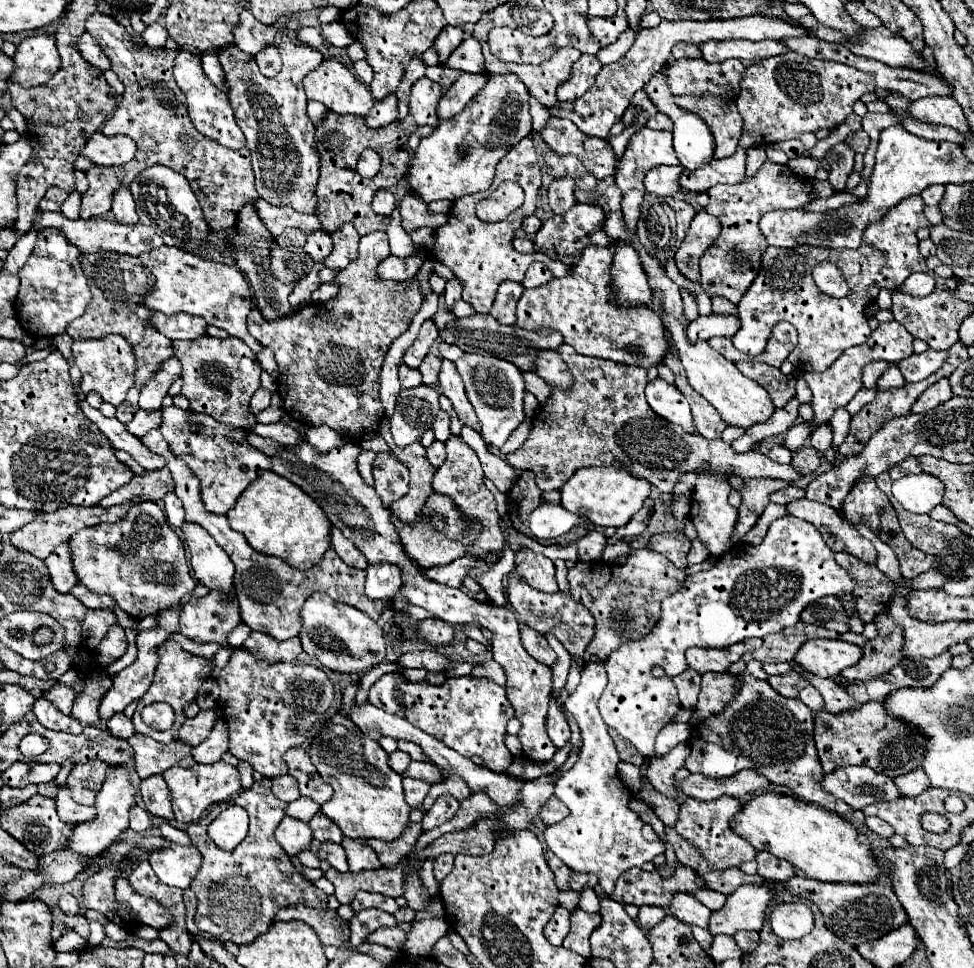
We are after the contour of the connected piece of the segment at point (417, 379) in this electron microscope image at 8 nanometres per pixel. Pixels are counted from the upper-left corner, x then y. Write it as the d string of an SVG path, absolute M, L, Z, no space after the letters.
M407 365L399 367L399 381L401 381L403 389L413 389L413 387L419 387L423 383L421 373L417 369L409 369Z

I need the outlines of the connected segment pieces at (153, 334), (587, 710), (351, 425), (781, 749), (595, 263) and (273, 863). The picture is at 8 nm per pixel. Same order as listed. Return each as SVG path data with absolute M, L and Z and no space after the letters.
M89 253L81 255L79 261L89 281L93 299L83 317L69 323L67 333L73 339L101 339L105 335L117 333L123 335L133 348L137 348L134 349L137 359L135 385L128 391L126 401L138 410L141 388L161 367L161 361L167 361L173 355L173 341L163 333L157 333L157 329L151 325L153 309L145 309L145 305L141 305L141 297L145 297L153 285L153 275L145 271L145 265L141 265L139 257L125 257L121 253Z
M587 663L581 673L581 683L575 693L565 701L567 713L571 713L581 729L583 745L579 753L579 761L555 783L555 797L569 807L569 815L545 829L547 847L563 859L567 867L581 873L595 873L599 877L599 885L605 893L613 893L613 885L617 877L635 867L651 861L659 853L665 851L663 843L647 843L641 835L641 827L645 821L629 807L633 799L633 791L627 789L617 777L617 751L613 739L607 733L607 725L599 715L597 701L607 685L607 673L603 663Z
M385 231L369 233L359 241L359 257L347 269L343 269L333 283L339 285L337 297L329 301L309 303L297 309L289 317L279 317L277 321L265 321L259 309L251 309L247 317L249 333L261 341L261 345L269 347L275 353L275 361L279 365L277 375L277 391L283 399L285 411L301 425L329 425L341 437L351 443L361 443L371 439L379 431L379 423L383 419L383 403L379 399L379 371L385 359L385 353L393 339L397 339L403 331L407 331L411 317L421 307L421 293L417 281L387 281L377 275L379 263L389 257L389 241Z
M743 673L741 679L743 687L735 701L719 715L693 727L689 737L691 755L687 757L685 767L691 773L701 773L715 779L731 777L741 769L755 769L773 785L787 787L791 793L809 803L817 803L819 807L841 817L853 815L853 809L845 805L845 801L835 799L819 787L823 769L813 743L813 713L805 709L805 703L779 695L767 681L761 681L749 673Z
M587 245L581 253L577 267L569 271L569 277L553 279L543 287L525 289L517 303L517 327L527 331L553 329L559 331L567 345L571 345L581 355L611 359L627 365L649 367L661 363L667 343L663 337L661 319L649 309L619 309L609 305L609 267L613 251L609 257L607 247Z
M263 777L261 781L255 781L251 789L241 791L233 801L249 813L249 833L233 851L215 847L215 843L207 835L207 825L203 825L201 821L187 827L191 843L203 855L203 865L193 879L193 885L189 887L199 901L195 925L201 931L213 933L221 941L231 941L237 945L255 941L269 929L269 925L273 923L273 915L281 907L289 907L295 903L303 903L315 909L327 907L327 895L295 869L291 857L273 837L279 821L285 817L287 805L273 795L269 785L271 779Z

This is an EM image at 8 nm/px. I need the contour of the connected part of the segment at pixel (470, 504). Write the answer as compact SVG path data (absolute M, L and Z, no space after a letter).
M451 435L445 443L447 447L447 459L445 463L437 469L435 477L433 477L433 489L437 493L445 493L449 495L455 505L467 515L467 517L475 517L483 523L483 533L479 535L479 539L473 543L471 547L471 555L479 555L479 557L485 557L485 561L489 563L495 563L497 557L495 555L489 555L491 551L501 551L505 547L505 539L503 539L503 533L499 529L499 513L495 509L495 499L491 495L491 491L485 487L483 479L483 469L481 469L481 461L477 457L477 453L463 441L461 435Z

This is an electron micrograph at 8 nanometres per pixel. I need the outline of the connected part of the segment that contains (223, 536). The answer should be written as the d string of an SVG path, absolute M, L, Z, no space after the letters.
M153 429L147 435L143 435L141 443L147 449L151 449L153 453L157 453L159 457L165 457L167 467L169 467L173 481L175 481L175 495L183 501L183 507L185 507L185 521L199 523L217 541L217 545L231 557L231 561L235 565L233 585L235 585L235 593L237 593L237 599L241 605L241 617L243 617L243 623L247 623L253 631L269 633L271 637L275 637L279 641L299 635L301 605L317 591L327 593L331 599L335 599L339 603L347 603L347 605L357 607L363 613L369 613L371 619L379 619L381 611L387 607L387 601L367 599L367 595L363 591L365 571L345 565L333 549L329 549L325 553L325 557L321 559L321 563L309 571L293 569L277 557L267 557L267 555L257 553L255 549L249 547L249 543L245 541L245 537L241 533L237 533L229 527L225 515L209 513L205 509L205 505L201 505L201 481L197 481L197 477L193 477L193 471L185 465L185 461L177 459L177 455L169 449L169 443L165 441L165 437L161 437L159 429Z

